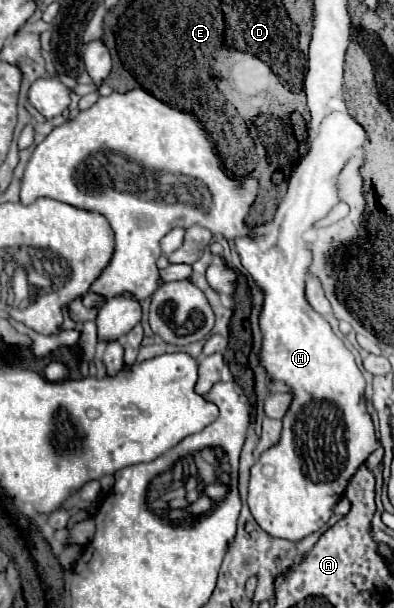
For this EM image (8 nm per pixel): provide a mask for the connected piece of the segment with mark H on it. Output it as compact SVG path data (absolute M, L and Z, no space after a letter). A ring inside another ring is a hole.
M347 111L329 113L321 121L319 133L311 141L309 151L301 157L299 165L295 167L289 179L289 189L281 205L277 207L273 221L253 227L251 237L235 239L243 267L265 293L265 305L259 317L263 329L261 361L273 381L283 381L293 389L291 407L283 417L283 435L279 445L267 449L251 467L247 503L257 523L269 535L283 537L289 541L301 541L329 521L337 501L343 497L343 491L355 475L357 467L377 447L373 421L365 407L365 379L359 367L355 365L353 353L333 333L331 325L309 305L305 295L305 279L311 267L311 247L303 239L303 233L313 229L315 223L327 217L327 213L339 203L339 175L351 157L361 157L361 160L364 160L365 143L367 131L355 117L351 117Z

